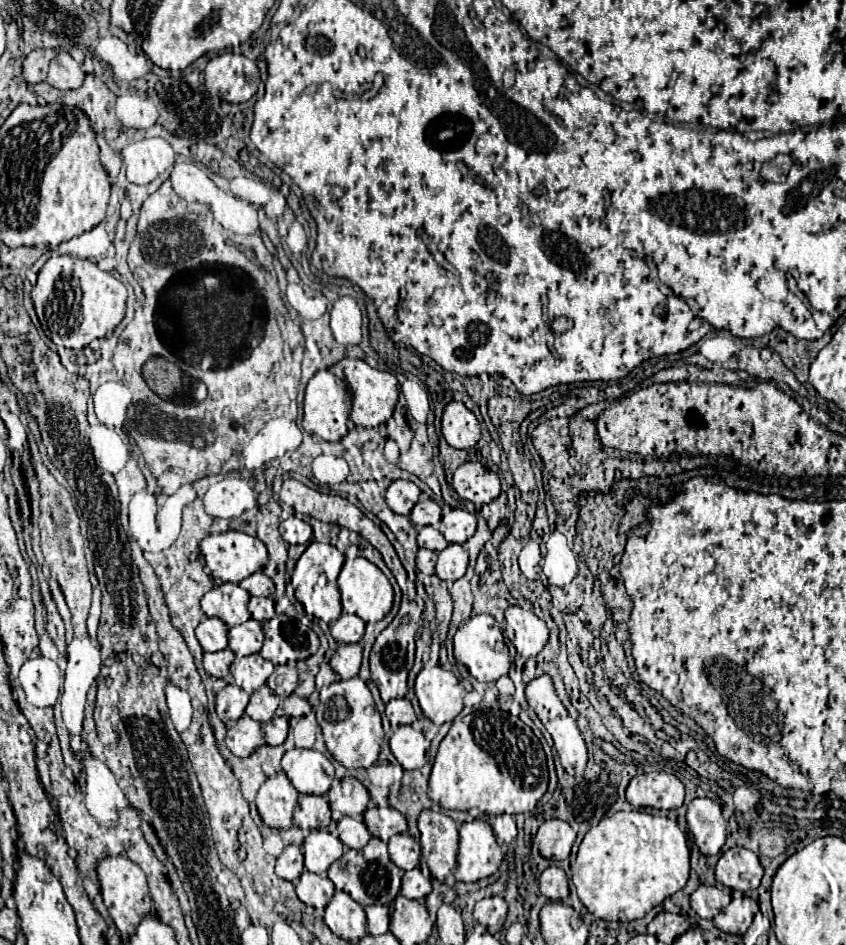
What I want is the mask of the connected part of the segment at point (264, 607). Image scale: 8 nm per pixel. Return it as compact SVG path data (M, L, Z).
M251 597L248 605L251 617L259 622L272 619L275 613L274 599L269 597Z

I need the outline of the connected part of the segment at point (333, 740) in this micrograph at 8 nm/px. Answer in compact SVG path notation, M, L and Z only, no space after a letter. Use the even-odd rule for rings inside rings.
M356 676L350 680L332 682L330 686L322 688L316 718L322 728L328 752L344 768L370 768L376 762L384 742L384 729L380 712L376 710L374 698L364 680Z

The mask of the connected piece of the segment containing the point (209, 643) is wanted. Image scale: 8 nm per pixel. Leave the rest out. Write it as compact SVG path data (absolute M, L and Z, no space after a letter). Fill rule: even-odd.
M204 616L196 628L196 638L204 652L220 652L228 646L228 626L220 622L220 618Z

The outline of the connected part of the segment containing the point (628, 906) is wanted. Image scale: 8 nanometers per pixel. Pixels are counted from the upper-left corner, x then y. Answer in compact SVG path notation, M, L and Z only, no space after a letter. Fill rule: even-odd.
M632 806L628 812L619 812L625 810L618 810L616 814L612 814L612 816L608 816L608 818L602 818L600 824L594 826L594 828L584 836L584 840L582 840L582 844L580 844L580 850L578 850L578 856L576 856L576 860L574 860L574 864L572 864L572 868L570 868L570 870L572 870L572 882L574 882L576 890L578 890L580 902L582 902L596 918L602 918L602 920L608 920L608 922L630 922L630 920L644 918L654 906L662 904L668 896L672 896L672 894L676 894L678 890L682 890L682 888L686 886L690 875L690 848L686 846L686 834L678 828L678 824L666 816L652 816L652 814L644 812L644 810L633 809L635 809L635 807Z

